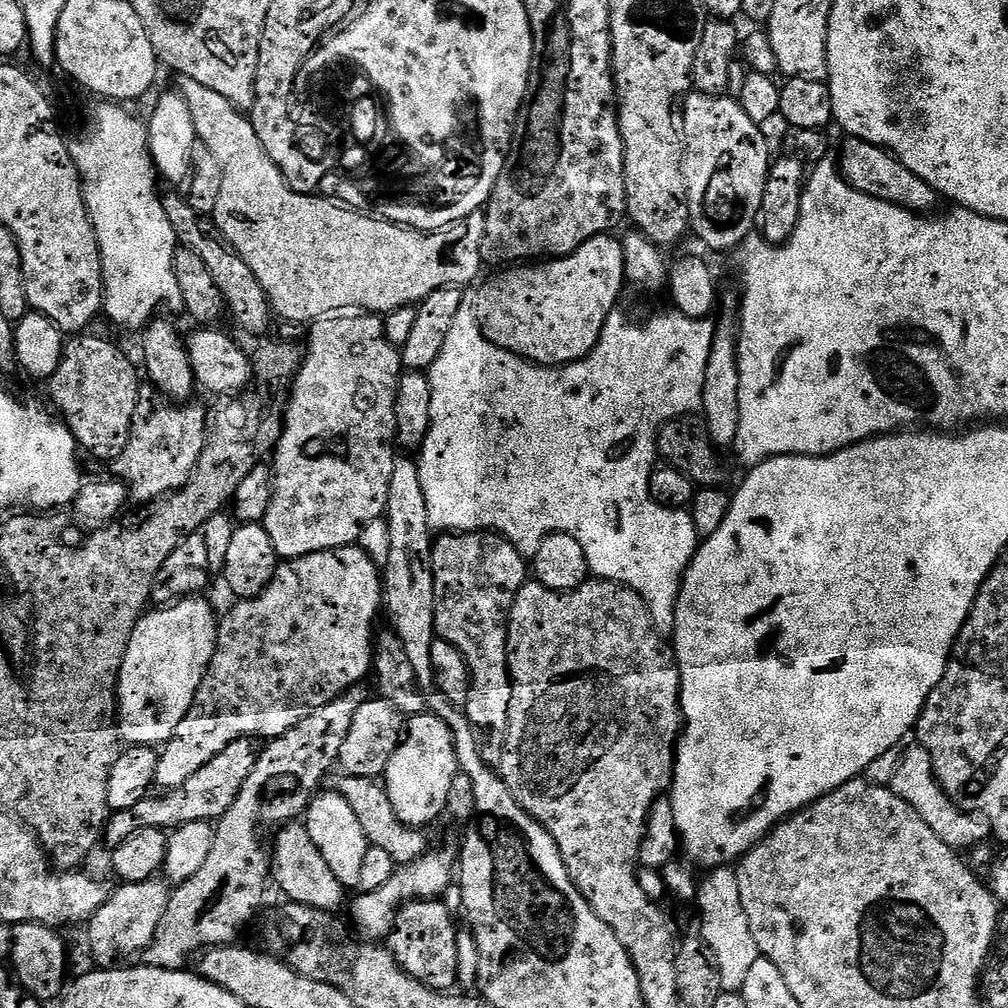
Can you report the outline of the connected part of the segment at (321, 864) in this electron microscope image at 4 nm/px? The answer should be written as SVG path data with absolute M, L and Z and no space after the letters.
M289 822L275 833L276 841L270 844L270 876L285 892L287 899L294 904L314 906L323 912L339 913L344 904L346 890L338 878L330 870L326 858L322 858L322 850L314 846L314 838L310 838L307 823Z

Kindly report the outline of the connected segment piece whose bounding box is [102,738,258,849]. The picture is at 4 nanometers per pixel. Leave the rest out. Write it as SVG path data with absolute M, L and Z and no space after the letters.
M255 739L230 742L230 746L222 750L222 754L210 758L210 762L202 766L202 770L190 774L183 788L170 788L159 794L150 794L142 798L142 802L130 806L130 810L111 813L102 832L103 843L108 844L109 849L114 849L122 846L122 842L126 842L126 838L130 838L130 834L135 834L137 830L150 830L151 828L171 830L186 826L190 822L220 820L222 814L226 814L226 810L234 806L234 798L238 798L246 778L250 778L250 770L254 770L257 755L258 744Z

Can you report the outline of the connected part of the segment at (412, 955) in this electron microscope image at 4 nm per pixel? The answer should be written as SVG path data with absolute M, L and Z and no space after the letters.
M443 899L413 900L405 904L396 913L396 925L388 935L386 947L396 959L396 965L406 974L410 974L427 988L452 990L457 987L458 974L458 942L456 933L458 925L452 921L452 912L444 905Z

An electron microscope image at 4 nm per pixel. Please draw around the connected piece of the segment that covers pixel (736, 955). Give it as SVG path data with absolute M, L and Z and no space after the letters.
M735 867L713 868L708 876L699 881L694 903L700 907L700 929L698 935L714 954L718 975L726 992L743 993L746 977L754 962L762 957L754 934L750 934L750 922L746 922L746 910L742 910L742 894L738 894L738 878Z

